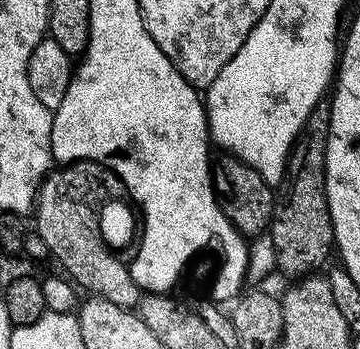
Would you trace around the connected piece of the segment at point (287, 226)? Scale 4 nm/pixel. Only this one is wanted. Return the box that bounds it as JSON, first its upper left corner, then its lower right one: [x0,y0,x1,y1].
[267,118,335,278]

